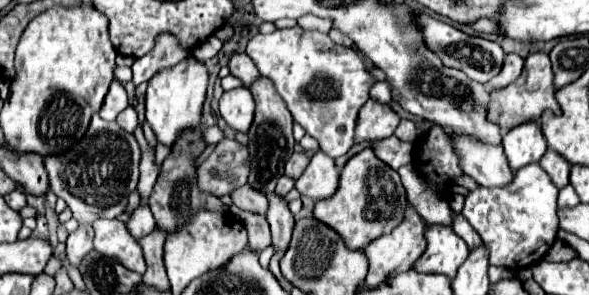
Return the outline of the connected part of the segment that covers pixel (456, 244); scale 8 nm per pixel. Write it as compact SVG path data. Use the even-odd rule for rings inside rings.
M429 225L425 229L425 239L427 249L413 269L419 273L443 273L453 279L459 265L469 255L467 243L453 231L451 225Z

